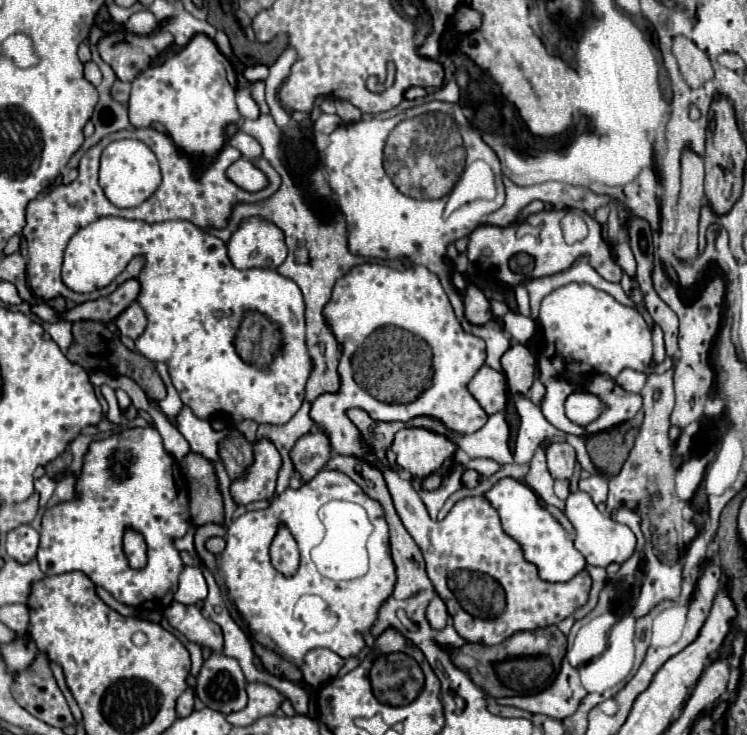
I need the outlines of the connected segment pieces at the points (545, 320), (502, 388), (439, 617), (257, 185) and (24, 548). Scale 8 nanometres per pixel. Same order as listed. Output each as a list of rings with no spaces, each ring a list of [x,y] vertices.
[[[566,284],[558,290],[554,290],[550,296],[542,300],[540,306],[540,324],[546,342],[552,342],[556,348],[556,356],[562,356],[566,362],[566,368],[570,362],[576,362],[572,370],[578,370],[578,374],[590,372],[590,374],[608,374],[618,376],[624,368],[632,370],[648,370],[652,364],[652,334],[644,318],[636,308],[628,308],[624,304],[618,304],[612,296],[606,296],[606,292],[590,286],[590,284]]]
[[[482,366],[476,376],[470,380],[468,390],[478,400],[478,404],[490,414],[500,412],[508,401],[508,382],[502,372],[494,372],[492,368]]]
[[[436,596],[436,598],[430,602],[426,616],[428,616],[432,628],[442,630],[442,628],[446,626],[446,622],[448,622],[448,610],[446,610],[446,604],[444,604],[444,600],[442,600],[440,596]]]
[[[246,158],[236,160],[230,166],[228,176],[230,176],[230,180],[234,180],[234,184],[238,184],[240,188],[246,188],[248,192],[262,190],[268,184],[266,176],[262,172],[258,172],[258,168],[254,168],[254,164],[250,164]]]
[[[30,524],[18,526],[6,536],[6,552],[20,564],[26,564],[36,558],[36,550],[40,544],[40,532],[36,532]]]

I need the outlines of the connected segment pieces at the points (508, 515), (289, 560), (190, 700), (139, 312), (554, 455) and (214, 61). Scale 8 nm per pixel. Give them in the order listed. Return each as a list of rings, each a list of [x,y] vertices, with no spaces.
[[[502,478],[484,494],[484,498],[496,508],[504,532],[520,544],[524,558],[538,568],[542,580],[568,582],[586,568],[586,558],[576,550],[562,524],[540,504],[540,498],[528,484],[516,478]]]
[[[280,526],[274,540],[272,540],[270,560],[272,560],[272,566],[284,576],[294,576],[298,570],[298,564],[300,564],[298,546],[286,526]]]
[[[188,688],[176,702],[176,712],[180,718],[186,718],[192,714],[192,704],[194,704],[194,692],[192,688]]]
[[[136,302],[130,308],[126,308],[126,312],[122,312],[122,316],[118,316],[118,320],[114,320],[114,322],[116,322],[118,330],[132,340],[136,340],[146,330],[146,324],[148,324],[142,306]]]
[[[554,442],[546,446],[546,460],[554,478],[570,478],[576,464],[576,452],[568,442]]]
[[[194,36],[194,40],[190,40],[190,44],[182,48],[178,54],[174,54],[160,66],[148,68],[132,82],[132,92],[128,102],[130,122],[134,127],[149,127],[154,122],[158,122],[168,130],[170,138],[178,148],[182,148],[182,152],[192,156],[204,156],[200,160],[210,162],[224,146],[224,128],[232,122],[238,122],[240,118],[240,112],[234,102],[236,86],[238,86],[236,72],[232,64],[222,56],[214,40],[208,36]]]

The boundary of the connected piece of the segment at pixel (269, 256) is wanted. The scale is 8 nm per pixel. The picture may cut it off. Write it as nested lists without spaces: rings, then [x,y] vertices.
[[[246,218],[228,240],[228,256],[236,268],[278,268],[286,260],[284,232],[264,218]]]

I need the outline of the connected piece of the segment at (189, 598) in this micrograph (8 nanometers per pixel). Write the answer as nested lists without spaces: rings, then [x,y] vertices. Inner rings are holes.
[[[186,566],[180,572],[180,586],[174,594],[174,600],[182,602],[182,604],[196,604],[206,598],[206,592],[208,592],[208,588],[206,588],[206,580],[204,580],[200,568]]]

